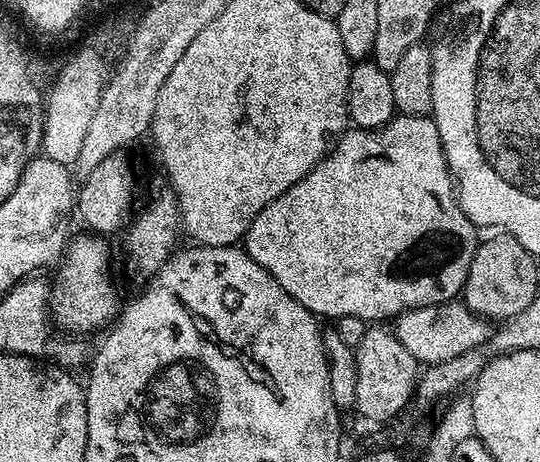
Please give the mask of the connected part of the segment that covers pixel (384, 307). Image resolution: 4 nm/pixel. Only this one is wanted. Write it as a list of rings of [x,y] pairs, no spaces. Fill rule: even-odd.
[[[398,114],[384,125],[379,126],[377,130],[351,129],[343,133],[337,142],[326,157],[317,166],[313,166],[299,182],[292,184],[280,196],[276,196],[276,200],[269,202],[258,214],[254,215],[244,235],[246,254],[252,256],[252,260],[256,260],[260,268],[264,268],[271,274],[276,284],[280,284],[280,288],[288,292],[288,296],[304,304],[304,308],[308,308],[311,314],[321,316],[323,319],[326,317],[337,320],[344,316],[356,316],[367,320],[382,320],[378,318],[388,317],[390,310],[401,311],[407,304],[437,306],[457,299],[462,291],[462,283],[466,280],[466,272],[470,267],[470,256],[474,253],[476,227],[458,202],[450,165],[446,163],[444,148],[440,144],[440,132],[436,128],[433,117],[425,114]]]

